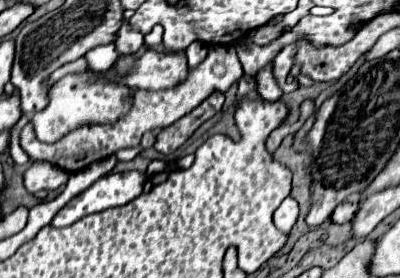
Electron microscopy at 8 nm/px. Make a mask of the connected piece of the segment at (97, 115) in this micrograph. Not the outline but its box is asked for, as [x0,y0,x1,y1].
[31,53,139,143]

